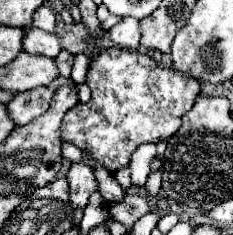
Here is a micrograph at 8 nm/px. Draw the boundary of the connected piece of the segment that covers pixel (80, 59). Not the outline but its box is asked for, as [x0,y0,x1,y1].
[71,54,90,84]

